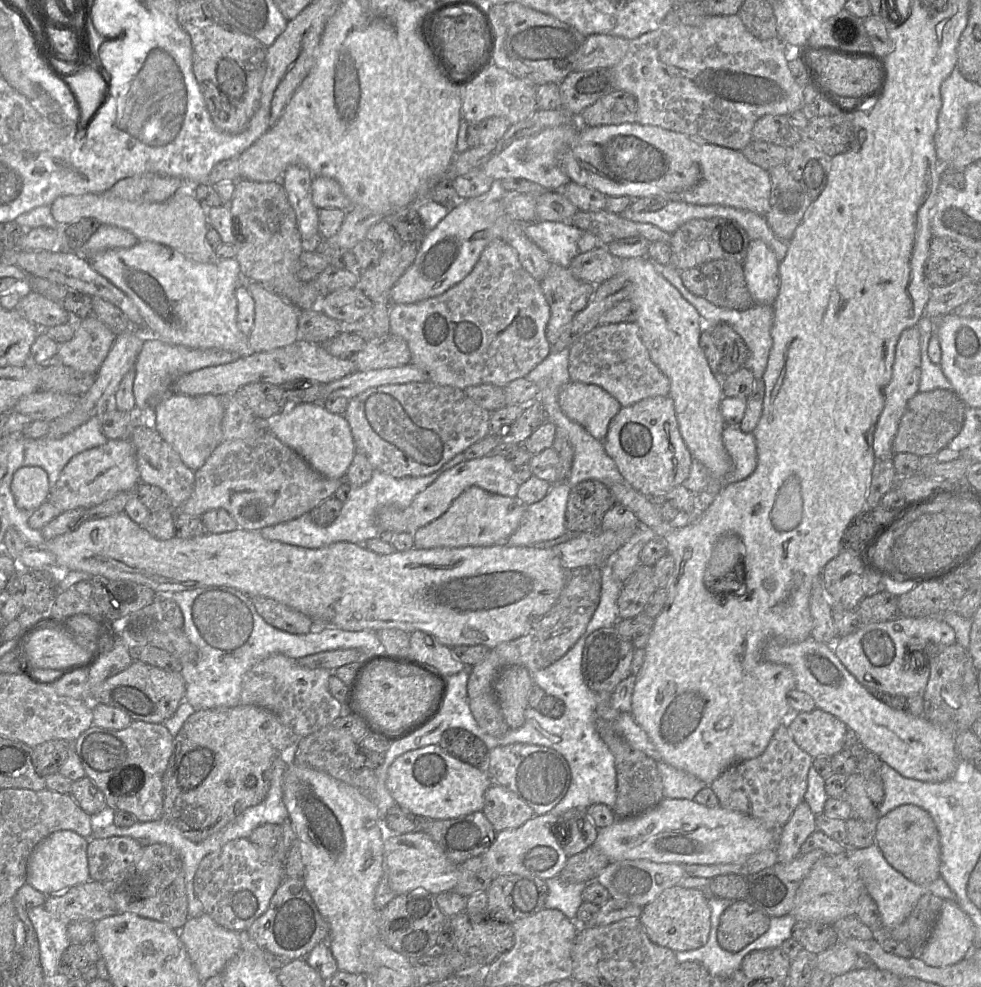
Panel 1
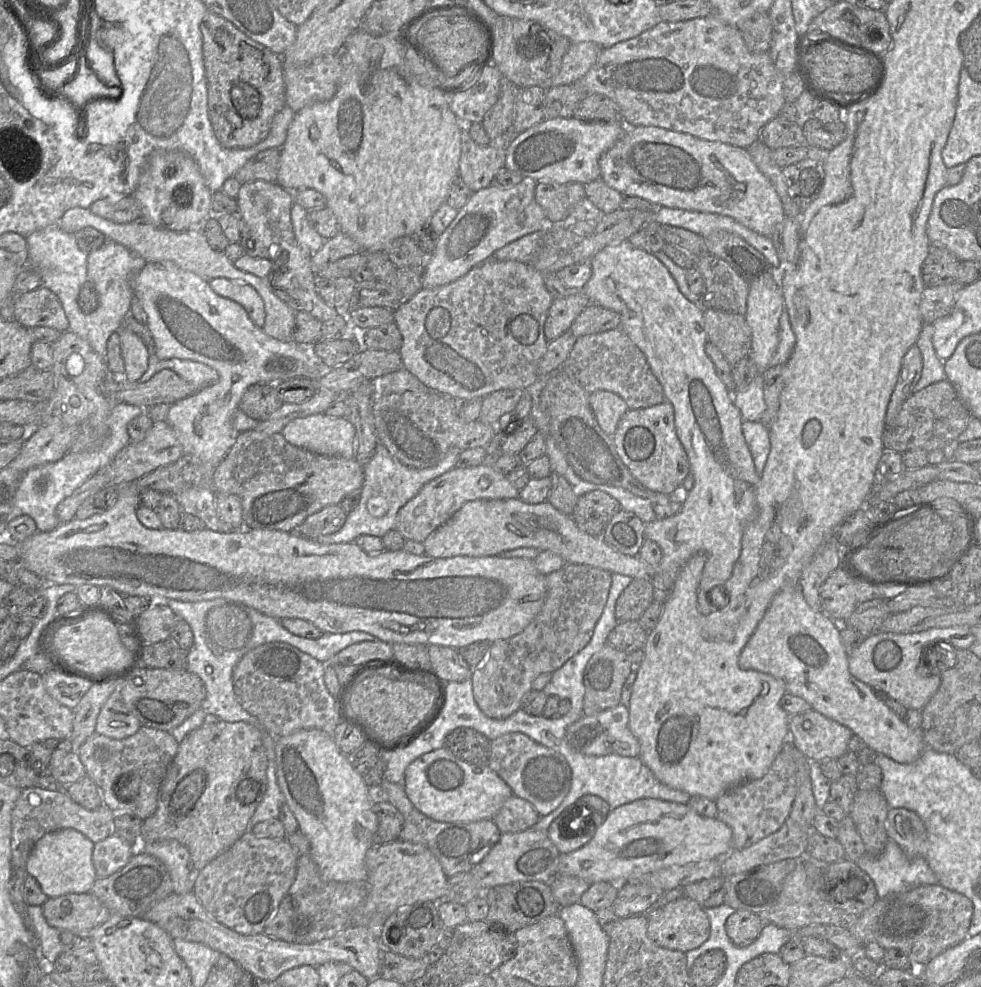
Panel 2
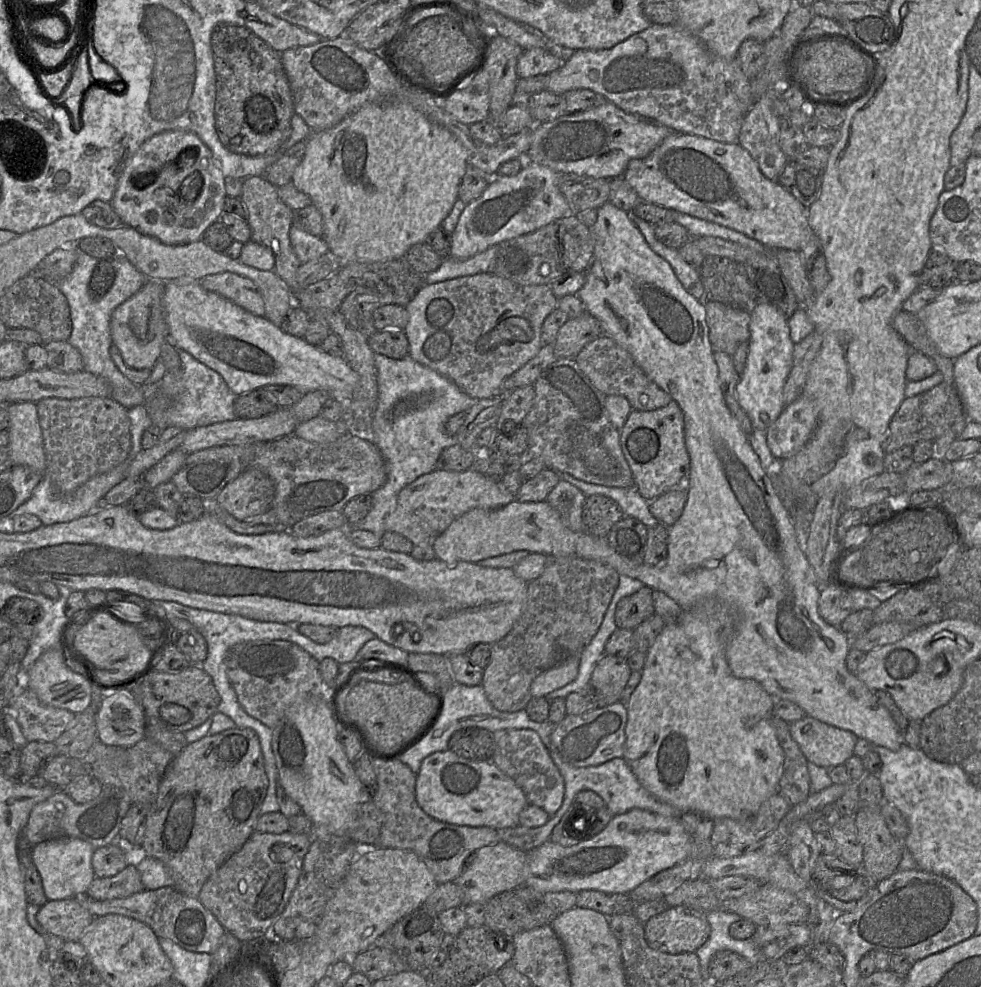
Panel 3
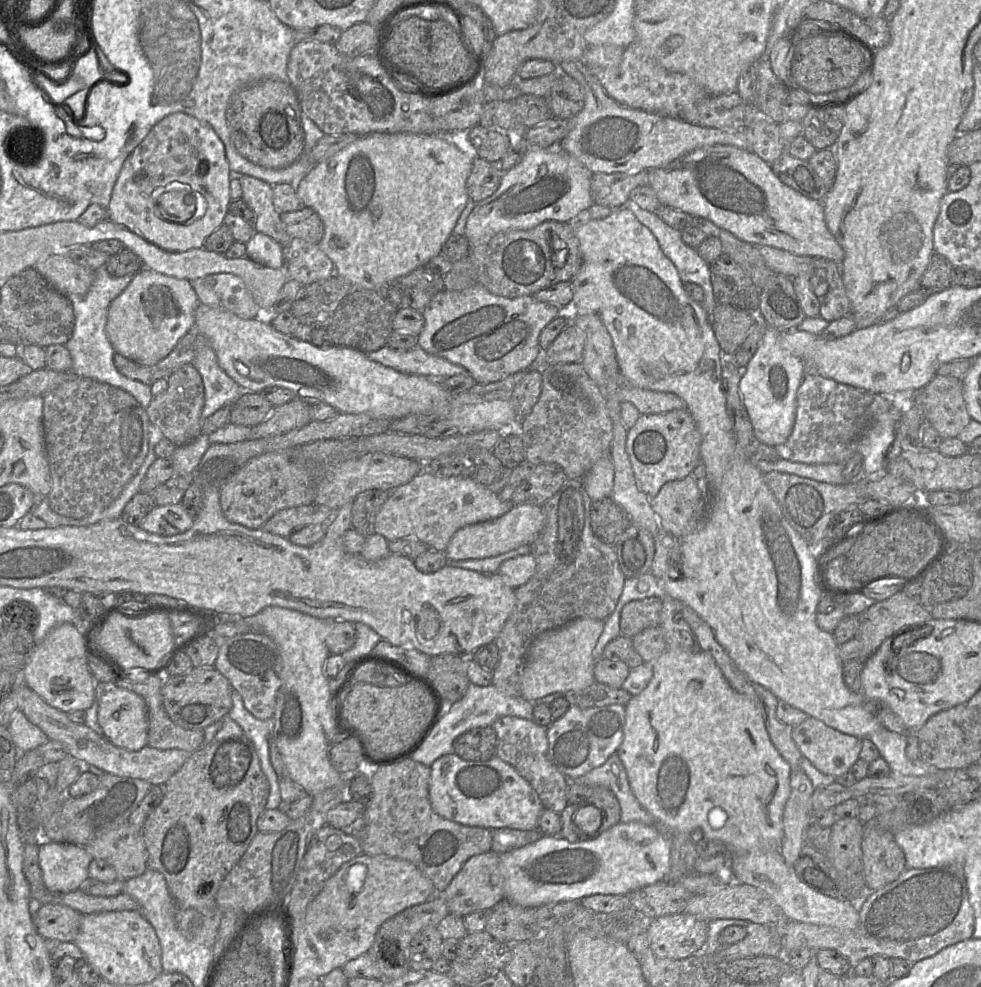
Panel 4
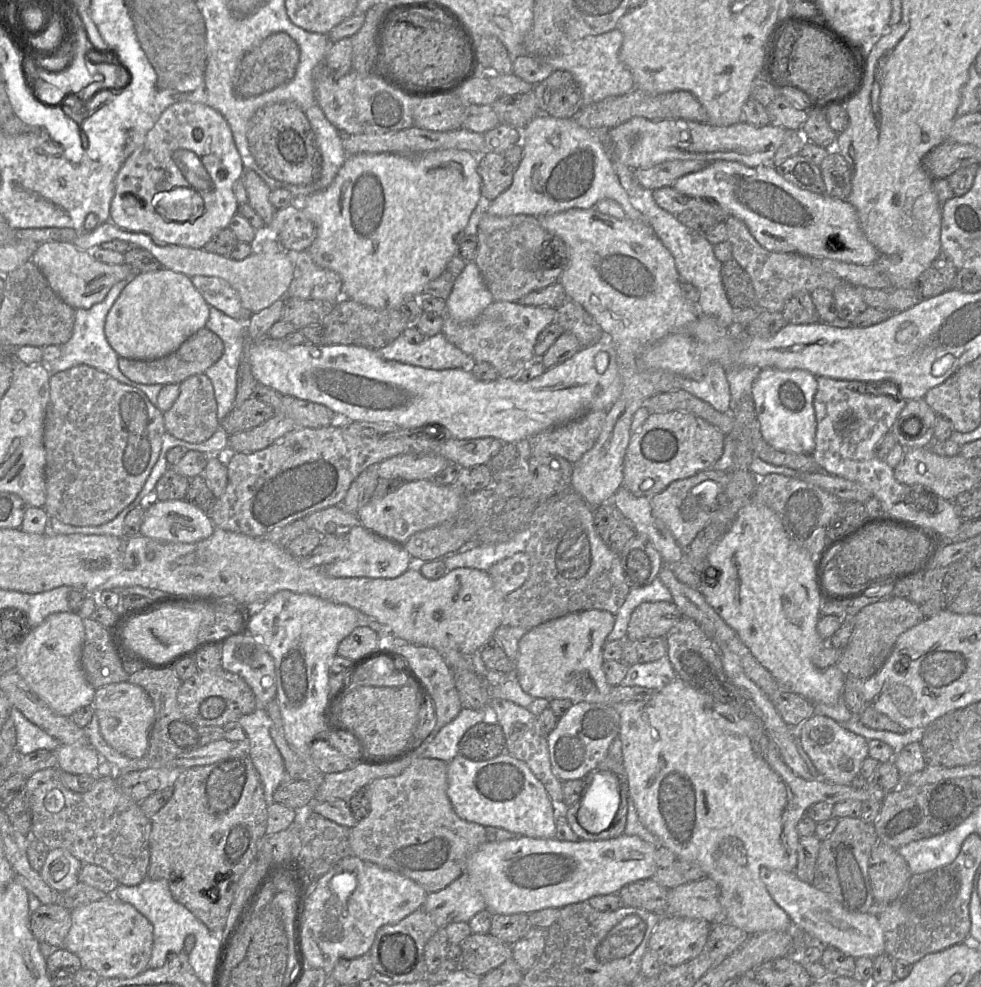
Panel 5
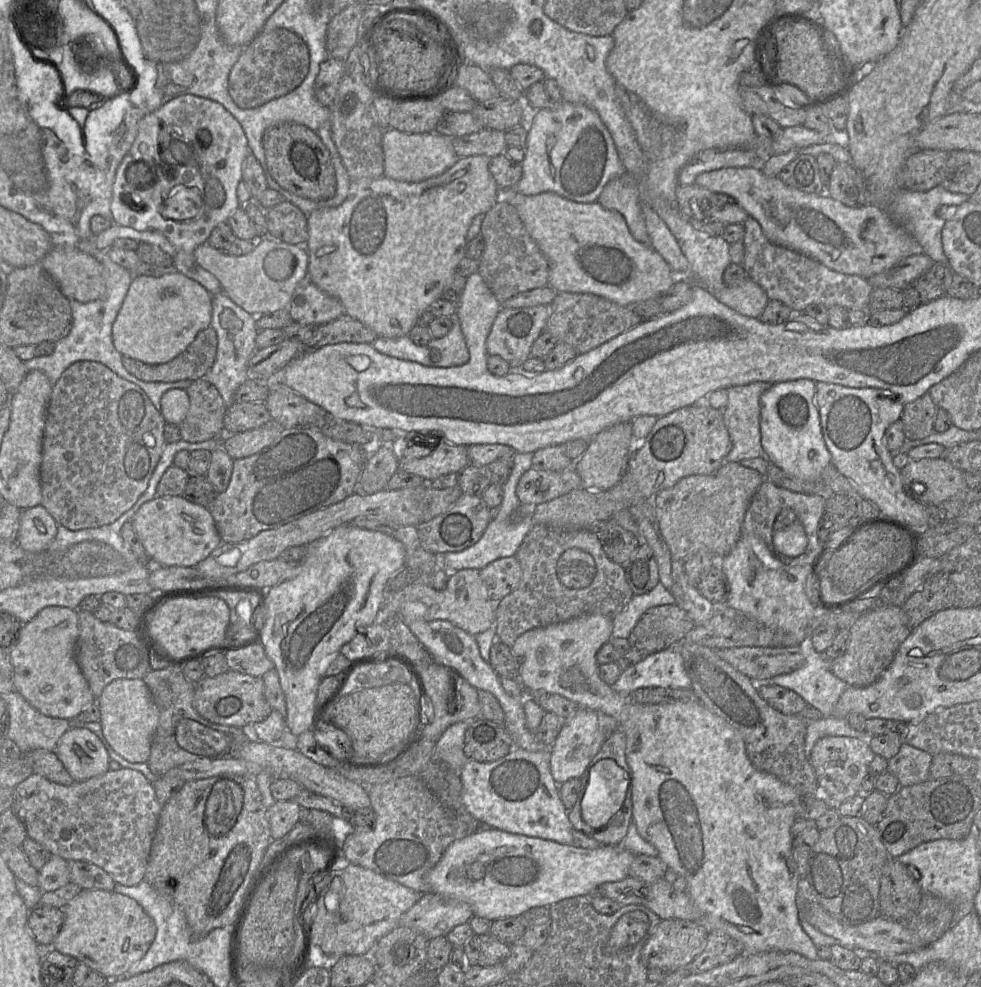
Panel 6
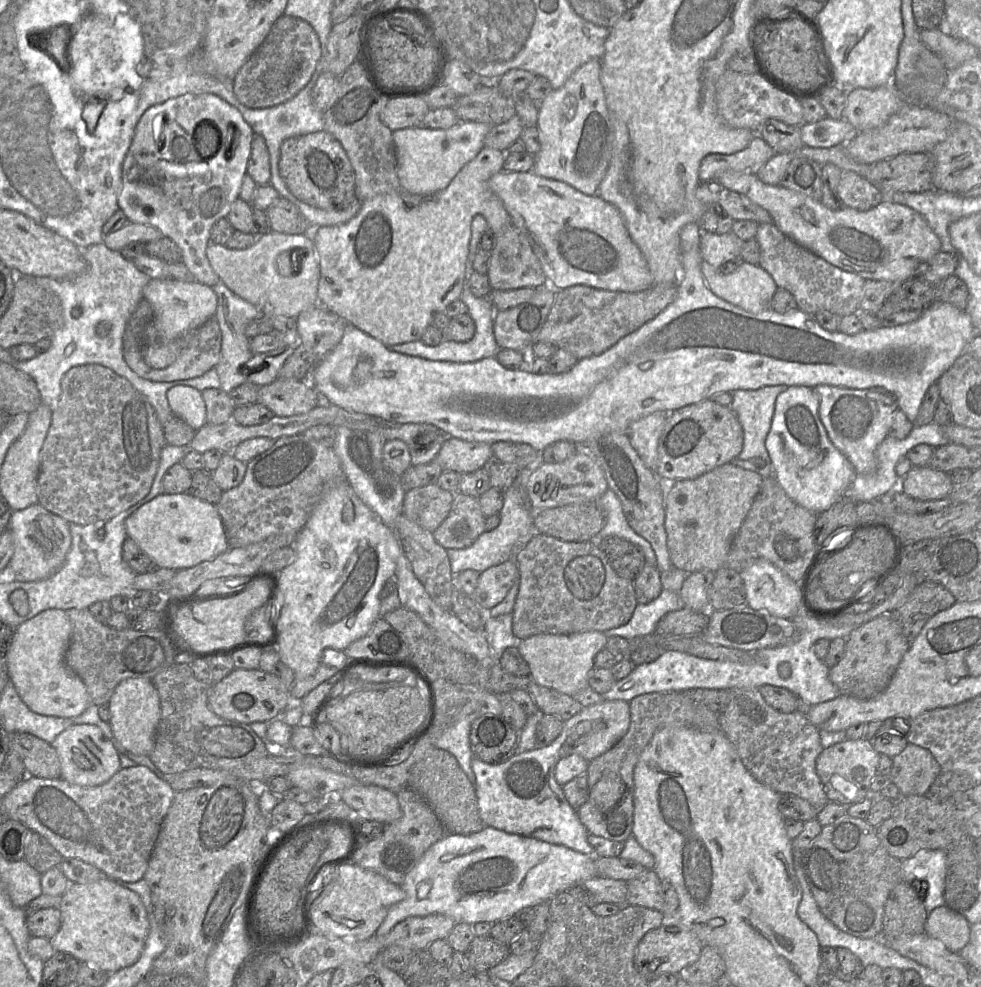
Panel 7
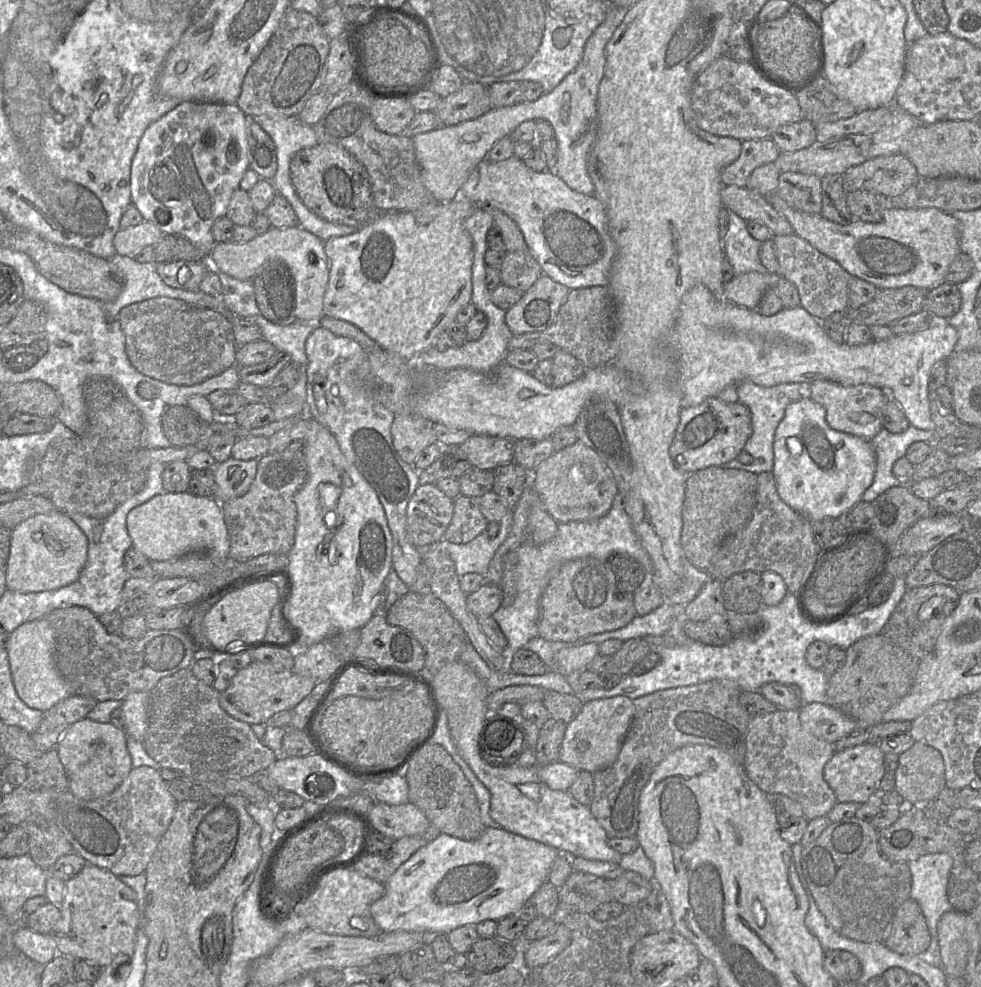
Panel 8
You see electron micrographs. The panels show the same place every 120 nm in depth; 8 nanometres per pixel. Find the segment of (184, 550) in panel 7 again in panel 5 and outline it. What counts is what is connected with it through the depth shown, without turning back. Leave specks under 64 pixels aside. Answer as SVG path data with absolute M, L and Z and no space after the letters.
M184 499L149 500L140 535L168 543L195 543L210 537L215 527L205 511Z

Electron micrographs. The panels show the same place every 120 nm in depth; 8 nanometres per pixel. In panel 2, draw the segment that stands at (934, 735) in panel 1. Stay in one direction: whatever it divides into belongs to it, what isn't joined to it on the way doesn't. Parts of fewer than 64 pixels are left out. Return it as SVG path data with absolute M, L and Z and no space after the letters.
M786 585L772 599L763 618L740 653L742 670L754 670L782 679L786 693L807 701L815 710L829 719L848 727L868 748L884 754L898 763L911 763L925 748L920 731L912 730L905 720L893 712L869 685L856 679L849 671L847 651L841 641L840 624L823 611L814 611L806 602L799 585Z

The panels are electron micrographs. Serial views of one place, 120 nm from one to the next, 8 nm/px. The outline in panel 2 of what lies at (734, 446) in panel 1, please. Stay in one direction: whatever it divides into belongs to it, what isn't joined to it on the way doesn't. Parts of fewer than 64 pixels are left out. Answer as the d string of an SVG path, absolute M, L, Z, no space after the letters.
M743 421L742 433L751 452L755 470L761 475L770 452L769 426L760 421Z

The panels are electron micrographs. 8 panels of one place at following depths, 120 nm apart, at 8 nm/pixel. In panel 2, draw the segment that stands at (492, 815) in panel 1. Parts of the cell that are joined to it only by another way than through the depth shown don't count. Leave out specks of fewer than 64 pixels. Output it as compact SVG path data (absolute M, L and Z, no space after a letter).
M511 795L504 801L492 820L501 833L518 833L532 828L540 818L531 803Z

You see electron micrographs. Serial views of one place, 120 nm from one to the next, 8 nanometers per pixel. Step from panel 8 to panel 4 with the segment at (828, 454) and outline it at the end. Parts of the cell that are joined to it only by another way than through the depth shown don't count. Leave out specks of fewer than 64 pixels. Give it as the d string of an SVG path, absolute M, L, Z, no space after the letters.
M765 327L758 348L742 370L739 391L755 437L761 444L775 447L790 436L796 411L797 390L805 375L803 362L780 345L781 332Z

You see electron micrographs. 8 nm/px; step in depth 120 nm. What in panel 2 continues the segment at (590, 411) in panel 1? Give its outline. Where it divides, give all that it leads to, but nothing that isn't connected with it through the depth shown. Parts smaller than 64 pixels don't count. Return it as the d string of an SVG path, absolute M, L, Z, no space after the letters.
M600 390L590 394L589 403L600 428L613 437L619 422L629 410L626 402L615 393Z

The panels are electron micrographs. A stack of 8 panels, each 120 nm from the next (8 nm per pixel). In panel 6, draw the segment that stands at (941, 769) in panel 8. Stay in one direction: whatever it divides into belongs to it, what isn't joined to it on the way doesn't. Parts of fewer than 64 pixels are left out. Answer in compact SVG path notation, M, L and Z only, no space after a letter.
M903 742L899 752L888 760L888 771L895 775L901 787L912 786L930 779L933 756Z

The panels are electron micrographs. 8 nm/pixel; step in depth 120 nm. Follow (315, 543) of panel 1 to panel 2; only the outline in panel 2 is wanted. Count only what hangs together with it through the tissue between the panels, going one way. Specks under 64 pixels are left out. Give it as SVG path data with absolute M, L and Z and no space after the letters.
M377 442L376 450L371 459L364 465L364 481L360 489L360 501L355 509L347 514L346 521L342 528L332 534L318 536L314 540L316 542L326 543L352 543L361 535L371 535L377 537L383 537L390 530L395 529L397 515L399 510L418 492L422 487L431 480L441 476L447 471L456 467L459 456L461 454L460 449L450 449L447 455L438 464L424 469L414 469L402 465L397 459L395 459L389 451L380 442Z

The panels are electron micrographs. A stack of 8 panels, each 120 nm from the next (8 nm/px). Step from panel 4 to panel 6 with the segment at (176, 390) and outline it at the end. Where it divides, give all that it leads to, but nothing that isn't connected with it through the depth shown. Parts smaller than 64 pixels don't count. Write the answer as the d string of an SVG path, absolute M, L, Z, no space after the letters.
M199 378L192 382L186 392L189 396L190 405L185 419L178 425L181 438L188 442L197 443L221 435L224 431L223 418L227 407L218 389L204 378Z

